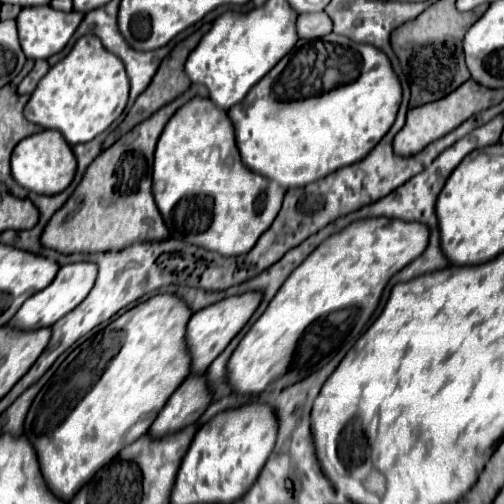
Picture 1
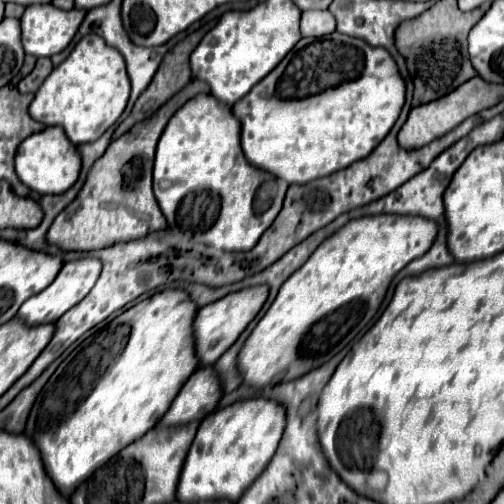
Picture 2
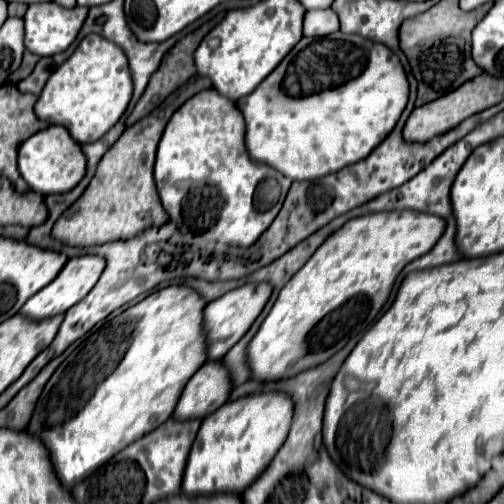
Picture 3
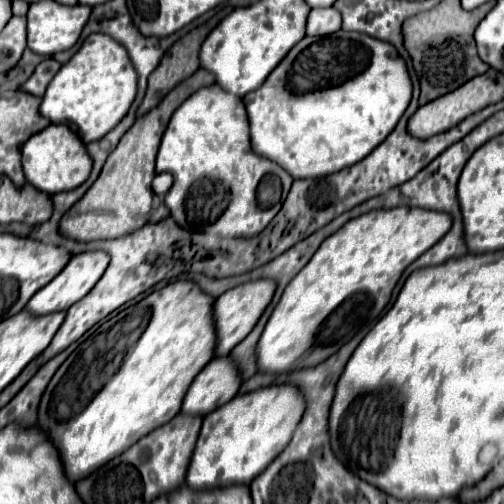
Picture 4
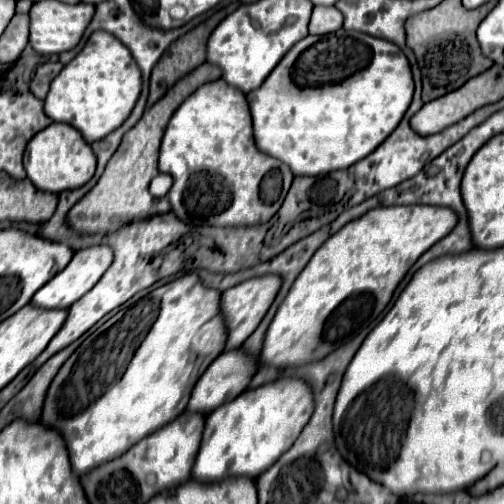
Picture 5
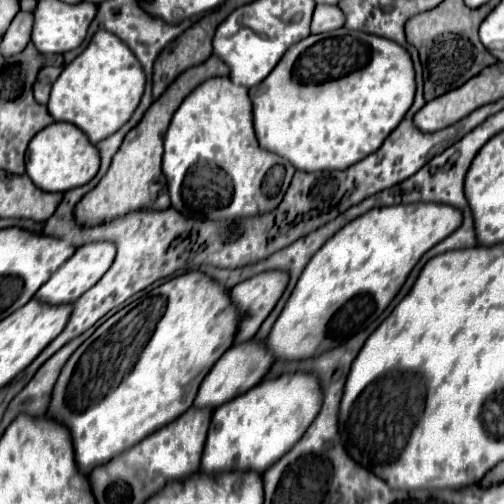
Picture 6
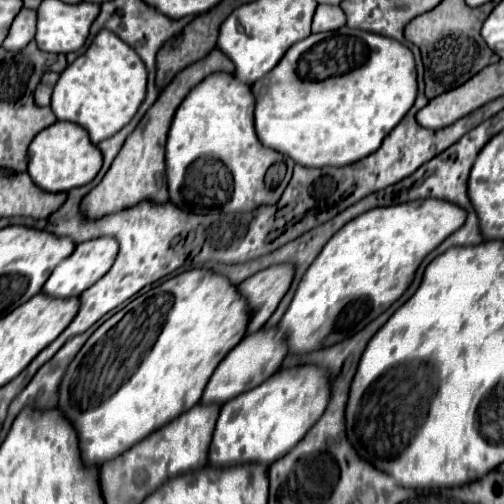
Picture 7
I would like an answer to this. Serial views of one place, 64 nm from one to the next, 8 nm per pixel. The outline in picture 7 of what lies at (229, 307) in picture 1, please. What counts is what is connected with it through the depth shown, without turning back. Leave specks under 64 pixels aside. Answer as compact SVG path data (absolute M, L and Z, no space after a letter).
M276 264L272 268L256 272L256 276L250 276L238 286L242 296L248 300L252 312L248 334L264 326L266 320L274 314L280 300L288 292L292 278L294 278L292 264Z

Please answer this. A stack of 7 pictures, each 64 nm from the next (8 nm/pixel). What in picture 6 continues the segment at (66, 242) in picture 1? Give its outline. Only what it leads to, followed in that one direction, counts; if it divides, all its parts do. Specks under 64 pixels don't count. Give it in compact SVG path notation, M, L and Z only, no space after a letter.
M210 56L206 62L188 68L184 74L180 74L170 86L168 90L148 108L148 112L144 114L144 118L140 120L140 124L136 128L132 128L120 150L116 152L106 176L98 182L98 186L94 190L90 190L80 204L76 206L76 222L82 226L98 226L104 224L116 216L122 216L130 210L140 210L140 208L156 208L156 210L164 210L170 206L170 198L168 198L168 190L162 188L158 194L152 194L150 186L156 182L164 182L164 174L162 174L162 140L166 134L166 128L172 120L172 114L176 112L176 108L182 104L182 100L200 84L204 82L208 76L228 76L228 66L218 58L218 56Z

